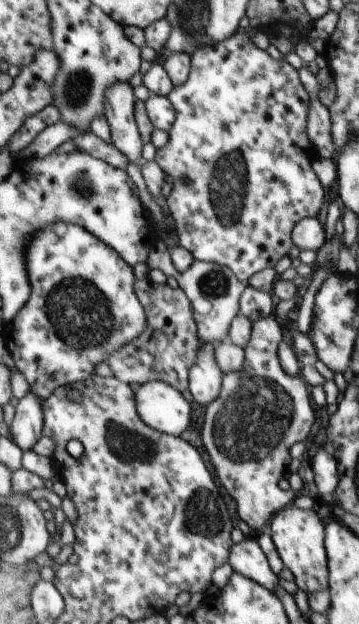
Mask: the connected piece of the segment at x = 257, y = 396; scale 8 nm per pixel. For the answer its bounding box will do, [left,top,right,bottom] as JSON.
[200,317,314,532]

